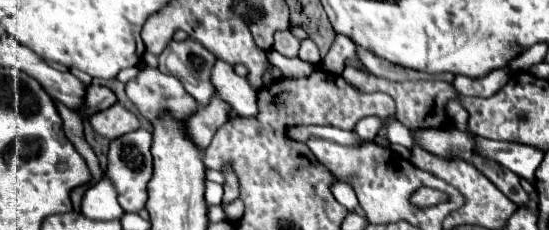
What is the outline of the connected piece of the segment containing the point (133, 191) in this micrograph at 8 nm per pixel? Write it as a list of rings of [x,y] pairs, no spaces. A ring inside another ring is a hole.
[[[147,128],[133,130],[123,134],[109,144],[109,164],[107,174],[119,190],[119,204],[125,212],[139,212],[147,200],[147,182],[153,176],[153,158],[151,158],[151,132]]]

